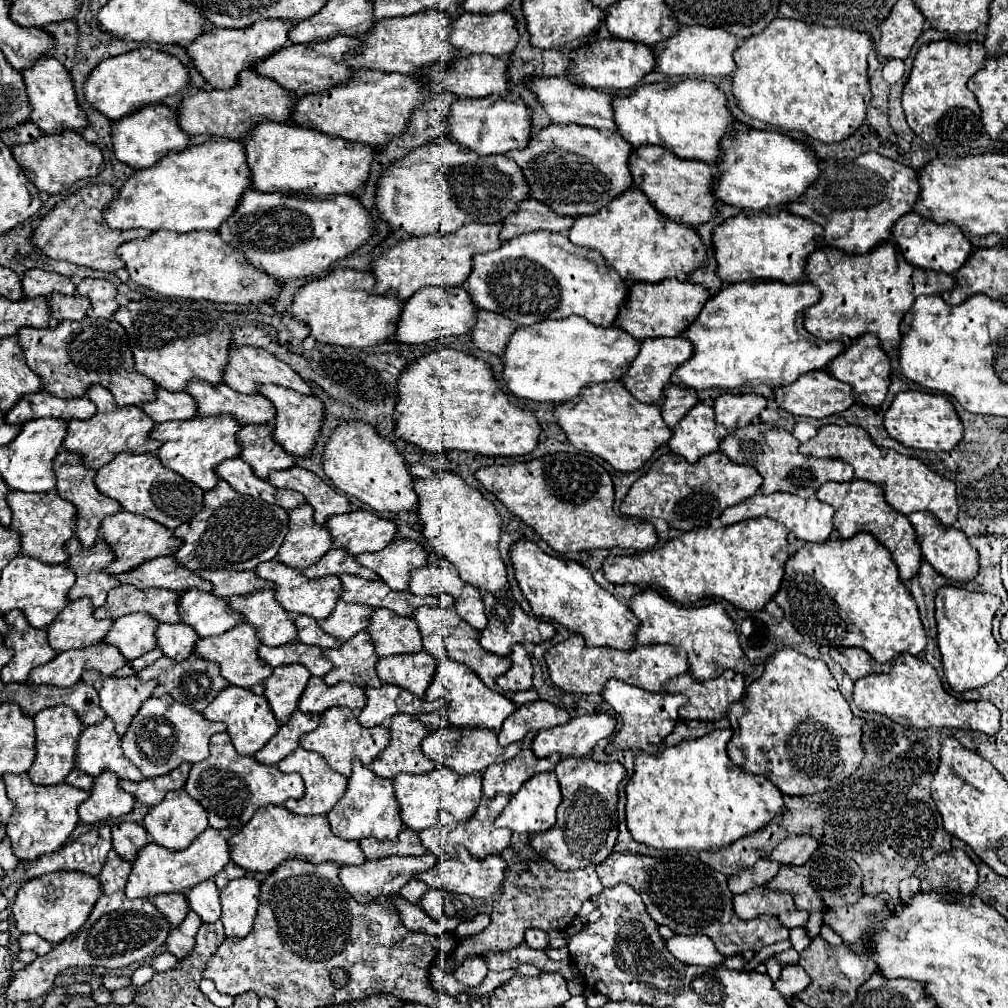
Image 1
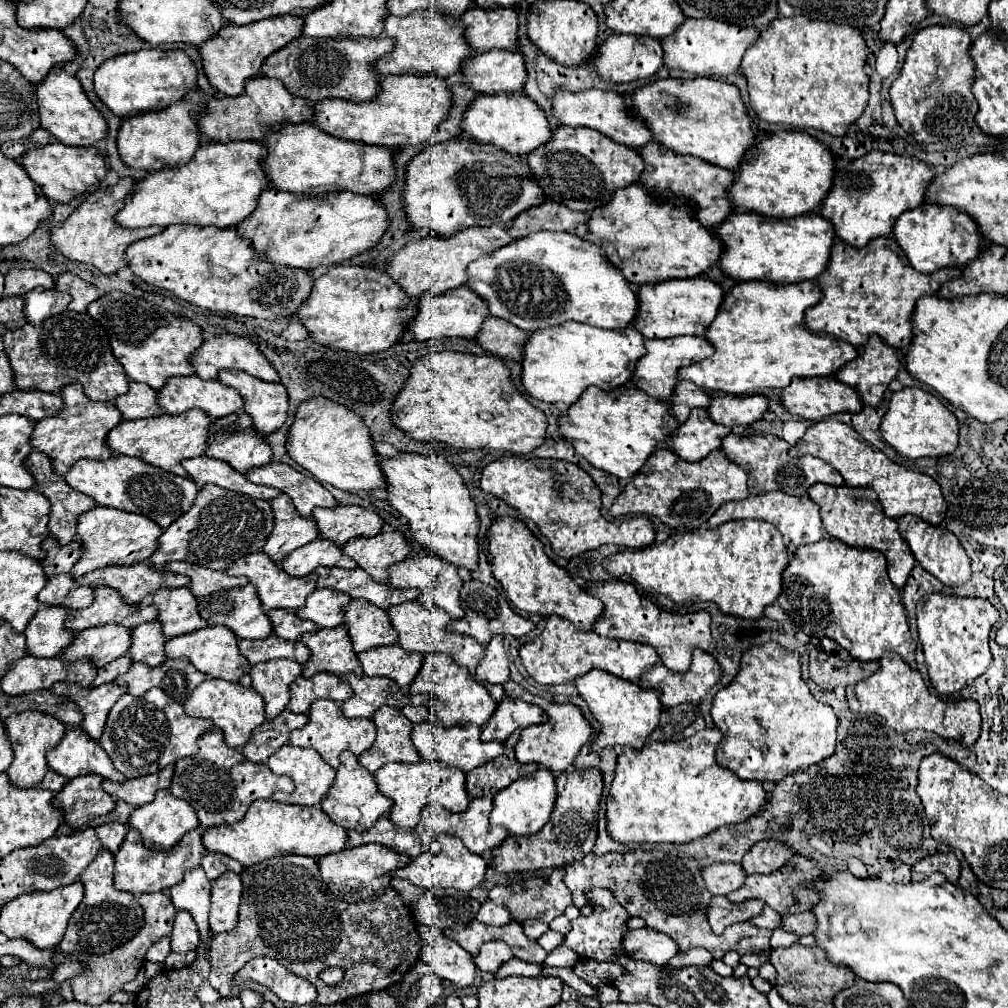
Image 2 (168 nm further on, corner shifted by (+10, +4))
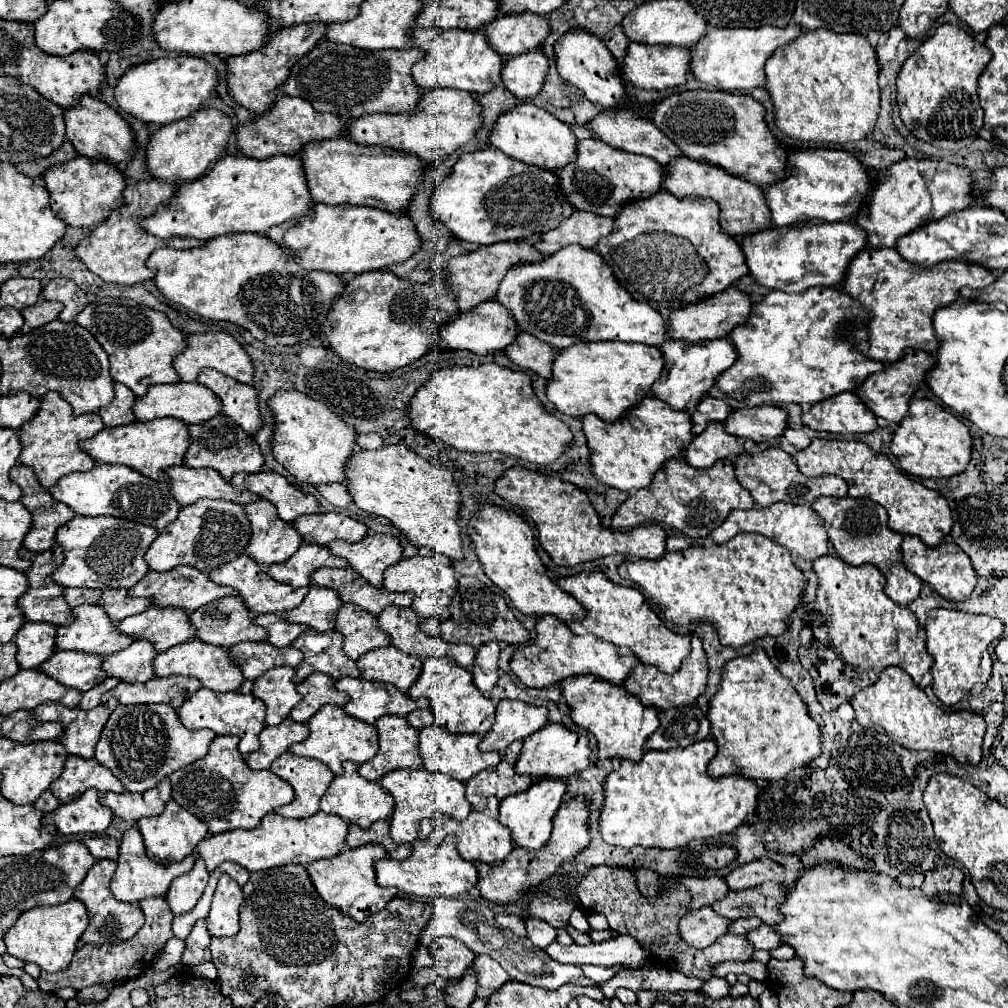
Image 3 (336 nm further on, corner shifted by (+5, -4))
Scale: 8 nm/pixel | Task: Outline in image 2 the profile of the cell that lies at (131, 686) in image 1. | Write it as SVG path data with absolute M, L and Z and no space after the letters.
M56 683L50 687L50 691L54 695L62 695L72 699L82 713L82 723L80 729L94 741L100 739L102 731L104 731L104 723L108 717L110 707L116 703L116 699L120 695L126 693L124 685L116 685L116 683L106 683L100 687L88 687L88 689L80 689L76 685L70 683Z

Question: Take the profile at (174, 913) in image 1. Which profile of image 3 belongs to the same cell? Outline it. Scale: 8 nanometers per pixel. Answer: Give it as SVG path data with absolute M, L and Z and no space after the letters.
M149 897L149 899L143 899L139 905L145 913L145 923L137 931L137 935L133 935L129 941L123 941L119 945L81 945L75 951L67 969L55 971L55 973L41 971L41 975L37 979L39 989L57 991L57 989L63 989L63 987L73 987L75 991L83 991L85 987L93 987L93 985L115 987L115 985L123 985L129 979L139 977L139 973L143 969L151 967L157 953L173 937L173 933L171 933L173 913L171 913L171 907L169 907L165 897Z

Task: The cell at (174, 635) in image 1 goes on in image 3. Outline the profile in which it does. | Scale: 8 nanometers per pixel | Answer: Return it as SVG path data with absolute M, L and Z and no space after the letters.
M147 639L133 641L127 649L117 651L115 655L105 657L103 669L109 677L119 677L121 681L129 683L145 683L155 677L153 673L153 661L155 661L155 645L151 645Z

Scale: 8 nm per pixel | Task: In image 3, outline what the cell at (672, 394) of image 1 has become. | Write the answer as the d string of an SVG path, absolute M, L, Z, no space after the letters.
M703 397L699 401L699 407L691 415L691 421L693 421L691 431L693 431L693 435L703 431L703 427L709 421L725 421L729 413L731 413L731 409L729 409L729 405L725 401L715 399L715 397Z

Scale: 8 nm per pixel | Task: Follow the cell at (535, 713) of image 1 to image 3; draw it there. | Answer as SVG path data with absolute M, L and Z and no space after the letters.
M503 699L497 703L497 717L495 717L495 725L491 727L491 731L483 737L483 741L479 743L481 751L499 751L503 753L515 739L525 739L531 733L543 729L547 725L547 709L545 707L531 707L523 701L511 701L511 699Z

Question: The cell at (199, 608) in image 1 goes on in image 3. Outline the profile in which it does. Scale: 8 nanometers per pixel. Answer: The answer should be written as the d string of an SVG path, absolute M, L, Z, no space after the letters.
M153 605L143 613L119 621L117 629L127 635L139 635L139 639L149 639L157 653L195 637L195 627L191 627L187 611L177 607Z

